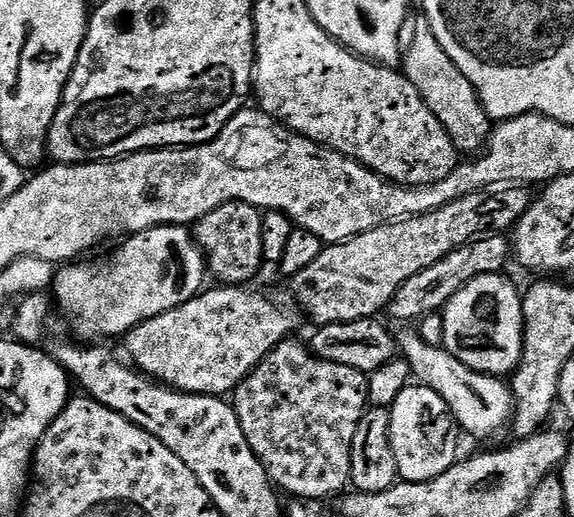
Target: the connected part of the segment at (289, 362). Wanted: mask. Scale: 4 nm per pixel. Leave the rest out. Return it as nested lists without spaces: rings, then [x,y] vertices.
[[[289,337],[283,339],[236,386],[234,406],[238,425],[242,425],[242,433],[246,433],[250,449],[254,449],[254,457],[258,457],[268,478],[281,492],[289,491],[292,497],[300,501],[331,500],[349,486],[354,433],[358,429],[358,421],[362,421],[369,406],[368,375],[365,372],[350,369],[350,365],[338,365],[329,359],[320,359],[307,342],[299,343],[296,337]]]

